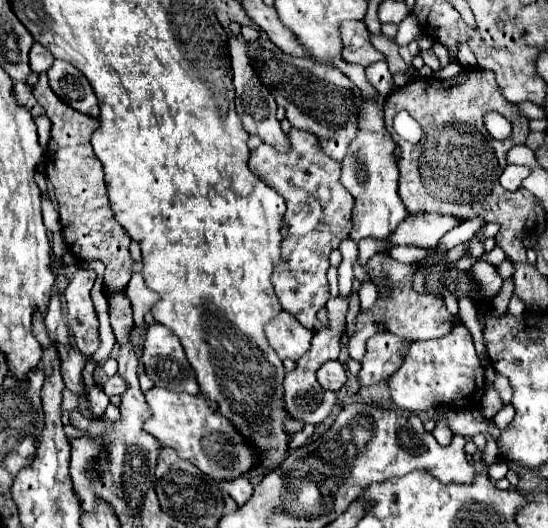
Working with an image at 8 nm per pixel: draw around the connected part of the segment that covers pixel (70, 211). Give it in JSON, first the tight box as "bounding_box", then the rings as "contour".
{"bounding_box":[33,73,133,295],"contour":[[[39,73],[39,81],[33,85],[33,95],[53,123],[51,141],[45,153],[45,175],[53,185],[55,197],[59,201],[59,215],[67,249],[77,257],[77,261],[99,259],[105,263],[105,295],[123,291],[133,275],[133,259],[129,253],[131,237],[127,237],[127,231],[123,231],[123,227],[119,227],[115,221],[103,179],[103,165],[93,155],[93,147],[89,143],[91,135],[99,127],[99,121],[61,103],[51,91],[45,73]]]}

